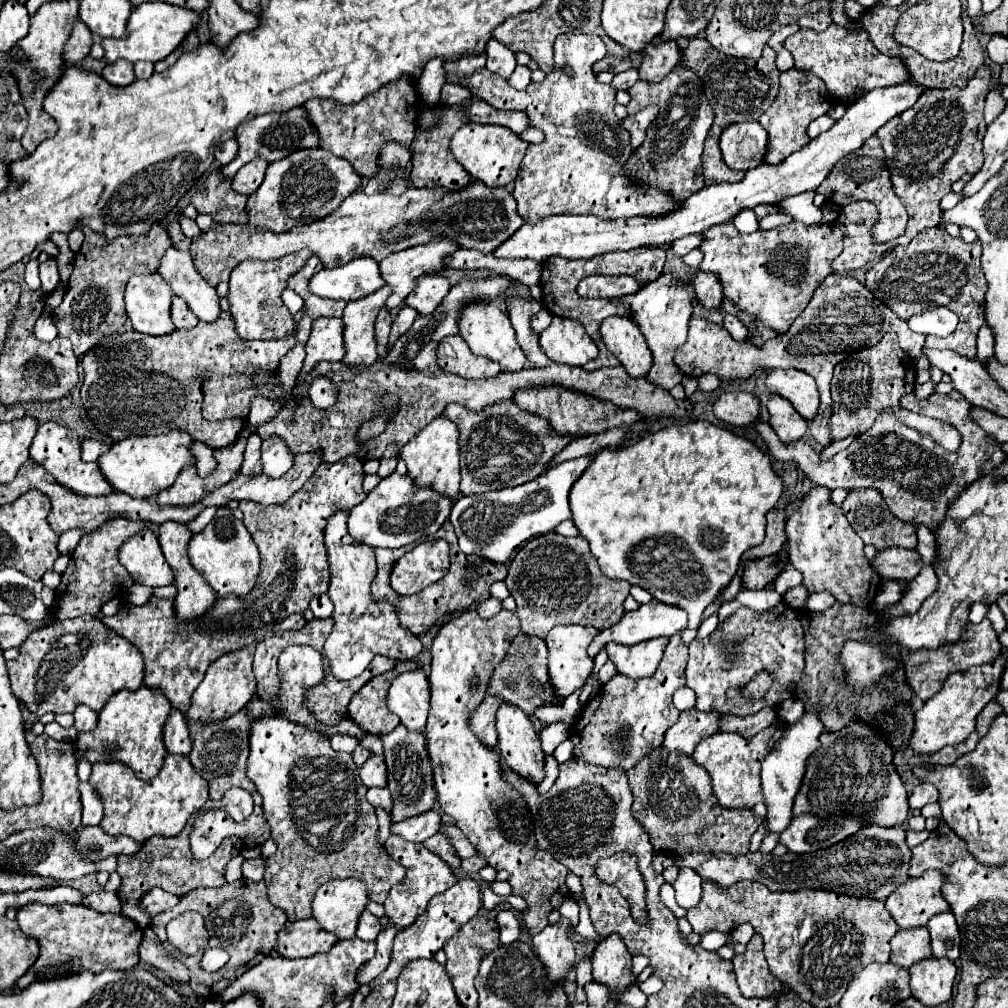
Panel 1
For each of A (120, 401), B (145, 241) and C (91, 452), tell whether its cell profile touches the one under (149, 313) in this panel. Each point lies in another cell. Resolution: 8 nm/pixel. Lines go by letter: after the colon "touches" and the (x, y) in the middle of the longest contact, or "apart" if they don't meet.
A: touches (153, 335)
B: touches (126, 285)
C: apart

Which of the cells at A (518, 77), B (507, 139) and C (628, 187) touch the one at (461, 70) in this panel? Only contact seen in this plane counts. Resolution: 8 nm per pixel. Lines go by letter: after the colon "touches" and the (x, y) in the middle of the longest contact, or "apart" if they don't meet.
A: apart
B: apart
C: touches (472, 75)

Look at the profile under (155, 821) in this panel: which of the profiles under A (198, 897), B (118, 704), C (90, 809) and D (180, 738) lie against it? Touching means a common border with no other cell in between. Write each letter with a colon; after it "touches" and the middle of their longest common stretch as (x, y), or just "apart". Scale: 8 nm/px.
A: apart
B: touches (132, 768)
C: touches (101, 800)
D: touches (178, 754)

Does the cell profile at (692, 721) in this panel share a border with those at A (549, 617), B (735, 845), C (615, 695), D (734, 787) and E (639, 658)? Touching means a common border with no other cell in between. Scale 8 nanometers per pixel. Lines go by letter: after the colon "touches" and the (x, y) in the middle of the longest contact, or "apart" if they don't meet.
A: apart
B: touches (675, 751)
C: touches (669, 728)
D: touches (702, 739)
E: apart

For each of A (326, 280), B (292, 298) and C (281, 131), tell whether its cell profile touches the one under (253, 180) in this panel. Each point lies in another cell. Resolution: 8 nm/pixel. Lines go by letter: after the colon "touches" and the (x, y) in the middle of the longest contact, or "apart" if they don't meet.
A: apart
B: apart
C: touches (252, 160)

